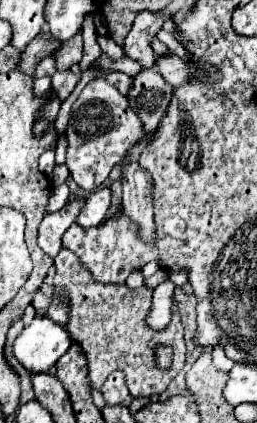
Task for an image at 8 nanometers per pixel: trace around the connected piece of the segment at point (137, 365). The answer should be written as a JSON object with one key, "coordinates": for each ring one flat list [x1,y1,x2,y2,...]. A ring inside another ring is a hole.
{"coordinates":[[62,248,58,252,58,256,54,258,54,296,66,296,70,300,68,304,68,332,70,336,80,342,84,346,84,350,88,352,88,362,90,362,90,382,100,388,106,380,106,376,110,376,110,372,114,370,122,370,130,388,130,394,134,398,138,396,158,396,162,394,168,384,176,378,176,374,184,368,184,358,186,358,186,344,184,344,184,326,180,322,180,312,178,312,178,304,176,300,172,302,172,320,164,330,154,330,148,326,146,318,152,310,152,288,150,286,140,286,140,288,128,288,126,284,100,284,96,280,92,280,90,274,82,274,82,268,76,260,76,256],[158,344,166,344,170,346,172,352,172,364,170,368,158,368,156,366,156,356,154,356,154,348,158,348]]}

